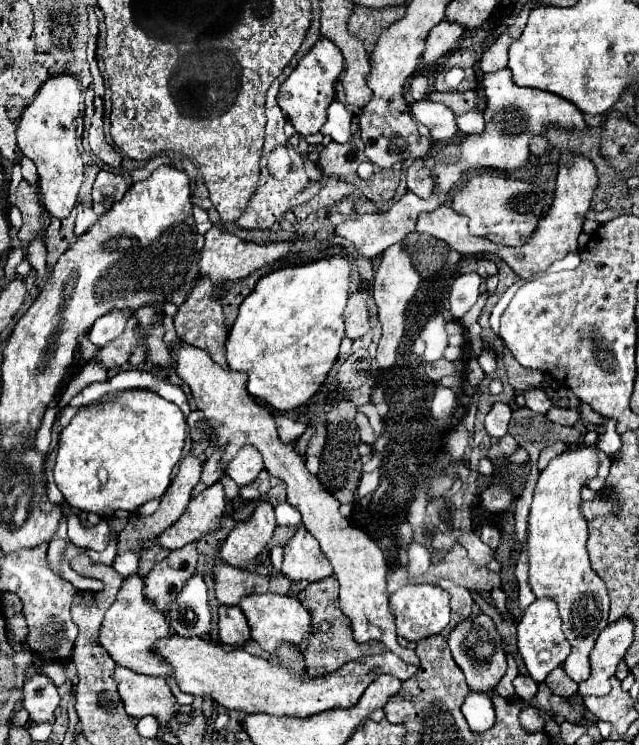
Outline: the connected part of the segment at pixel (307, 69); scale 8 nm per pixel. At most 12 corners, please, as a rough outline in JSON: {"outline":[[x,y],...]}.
{"outline":[[326,37],[280,85],[278,105],[300,135],[318,133],[344,69]]}

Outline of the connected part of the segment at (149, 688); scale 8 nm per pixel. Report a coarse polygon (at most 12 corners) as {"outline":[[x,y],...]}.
{"outline":[[116,667],[130,717],[168,727],[180,713],[166,679]]}

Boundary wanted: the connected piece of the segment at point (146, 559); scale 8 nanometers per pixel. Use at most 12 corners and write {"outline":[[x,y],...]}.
{"outline":[[152,545],[140,553],[140,577],[160,563],[170,551]]}

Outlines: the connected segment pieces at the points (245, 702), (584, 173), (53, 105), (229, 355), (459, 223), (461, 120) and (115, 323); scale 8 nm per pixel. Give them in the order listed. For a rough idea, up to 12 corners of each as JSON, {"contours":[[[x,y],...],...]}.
{"contours":[[[210,639],[156,653],[182,691],[244,713],[350,709],[382,673],[416,673],[386,651],[320,677]],[[562,153],[554,203],[518,247],[530,279],[578,251],[598,177],[582,155]],[[50,77],[16,129],[52,217],[76,205],[80,87]],[[352,263],[258,279],[230,369],[276,411],[310,399],[344,337]],[[450,205],[422,213],[418,233],[434,235],[462,255],[492,253],[508,259],[504,245],[468,231],[468,217]],[[468,111],[456,117],[458,131],[484,131],[484,115]],[[130,309],[102,315],[90,329],[96,347],[114,341],[124,331]]]}

